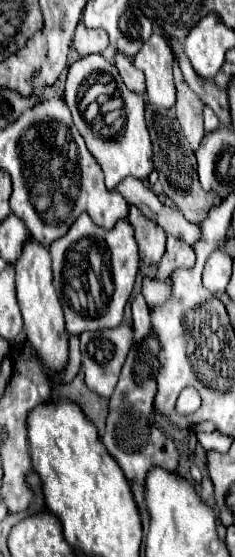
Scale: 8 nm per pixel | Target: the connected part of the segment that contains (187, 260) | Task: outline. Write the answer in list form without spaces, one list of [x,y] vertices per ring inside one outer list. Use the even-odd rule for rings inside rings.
[[[167,236],[167,250],[157,266],[155,278],[165,284],[171,284],[171,274],[175,270],[189,270],[191,266],[195,266],[193,248],[173,236]]]

